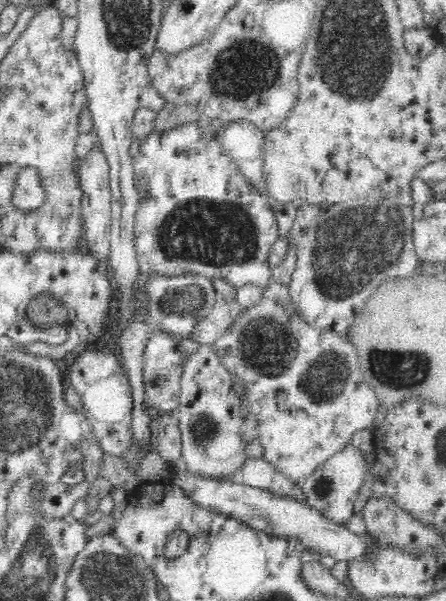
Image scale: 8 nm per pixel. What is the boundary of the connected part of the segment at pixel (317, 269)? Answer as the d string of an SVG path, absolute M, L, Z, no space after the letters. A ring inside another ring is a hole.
M382 200L366 207L347 205L344 210L342 205L332 210L320 204L301 204L289 235L297 245L297 269L289 283L296 318L349 339L350 328L384 274L402 278L420 272L413 243L412 204Z

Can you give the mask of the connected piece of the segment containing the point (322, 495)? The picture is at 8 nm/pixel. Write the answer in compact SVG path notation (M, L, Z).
M351 443L334 452L309 477L302 480L307 504L339 525L345 525L353 514L353 504L368 477L366 455Z

